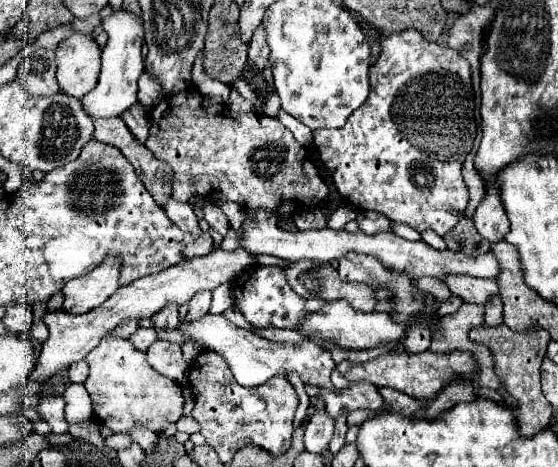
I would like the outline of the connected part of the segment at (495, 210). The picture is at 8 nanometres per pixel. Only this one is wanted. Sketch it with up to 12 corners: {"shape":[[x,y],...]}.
{"shape":[[495,192],[485,194],[473,216],[491,244],[509,232],[509,218]]}

